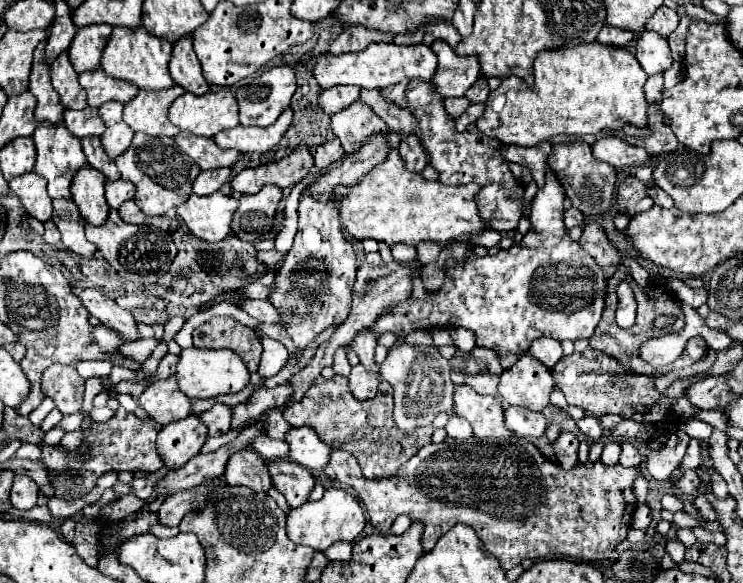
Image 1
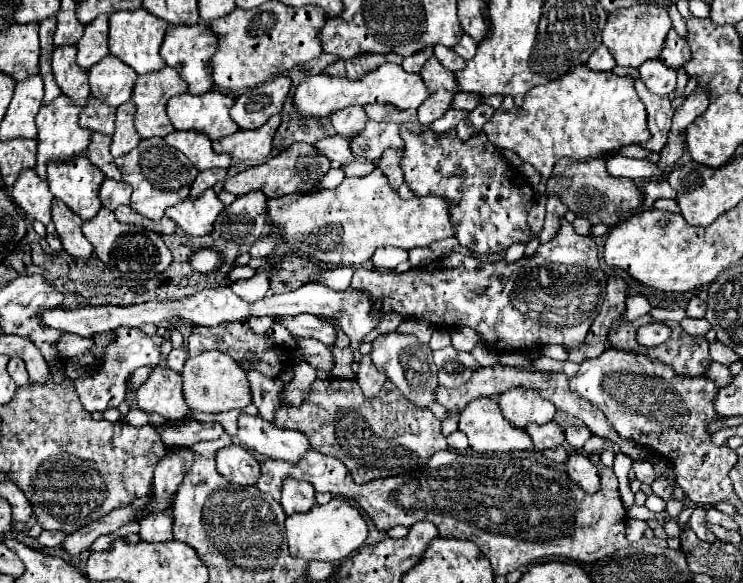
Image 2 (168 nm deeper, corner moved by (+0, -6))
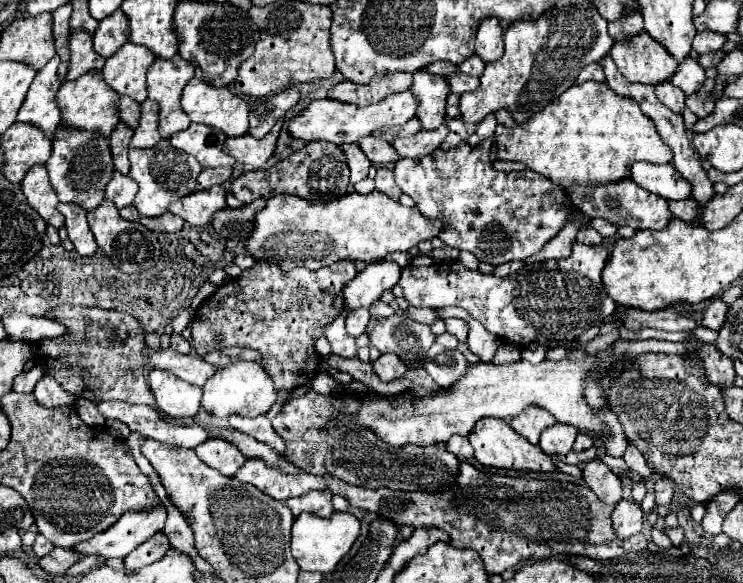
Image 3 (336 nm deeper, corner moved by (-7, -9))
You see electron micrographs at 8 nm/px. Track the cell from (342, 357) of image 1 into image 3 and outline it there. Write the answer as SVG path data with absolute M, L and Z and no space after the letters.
M356 309L350 311L346 317L346 331L350 337L360 337L366 331L366 323L370 321L368 309Z

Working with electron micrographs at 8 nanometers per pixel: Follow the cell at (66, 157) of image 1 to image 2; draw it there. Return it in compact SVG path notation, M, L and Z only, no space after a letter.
M61 94L59 100L53 100L49 104L43 104L39 114L37 114L37 130L39 130L39 152L37 152L37 174L41 178L45 178L45 168L49 160L69 160L73 156L83 154L83 150L89 146L91 134L89 128L81 128L79 124L79 114L83 112L83 108L77 108L77 104L73 104L73 100L69 100L69 96Z

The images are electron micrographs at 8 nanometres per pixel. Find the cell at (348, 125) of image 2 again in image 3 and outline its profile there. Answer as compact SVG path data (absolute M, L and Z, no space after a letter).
M374 135L362 137L362 139L358 141L358 145L360 145L360 149L364 151L364 155L366 155L372 163L388 165L388 163L398 161L398 155L396 155L396 151L392 149L392 145L386 143L386 141L380 141L380 139L374 137Z

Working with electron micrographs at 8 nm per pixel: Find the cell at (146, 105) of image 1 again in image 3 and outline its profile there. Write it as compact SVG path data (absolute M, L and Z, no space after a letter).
M180 57L156 59L148 69L148 99L160 105L158 133L162 139L184 131L192 121L180 111L180 91L194 77L194 67L184 63Z

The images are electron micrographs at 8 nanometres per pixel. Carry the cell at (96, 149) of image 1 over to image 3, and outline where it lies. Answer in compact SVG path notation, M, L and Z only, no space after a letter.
M118 123L110 135L110 151L112 151L114 171L120 171L122 175L128 175L128 171L130 171L130 163L128 163L130 137L132 137L132 129L124 127L124 123Z

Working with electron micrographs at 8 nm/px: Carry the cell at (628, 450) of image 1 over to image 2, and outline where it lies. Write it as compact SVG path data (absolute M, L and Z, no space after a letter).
M635 460L633 462L633 470L635 470L635 476L637 476L637 480L639 482L643 482L643 484L647 484L647 486L651 486L653 482L655 482L655 470L653 470L653 466L649 464L649 462L639 462L639 460Z

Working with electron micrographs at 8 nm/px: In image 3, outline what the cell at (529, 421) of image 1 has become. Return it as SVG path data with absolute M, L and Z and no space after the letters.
M556 423L552 427L548 427L542 437L540 437L540 447L548 453L548 455L566 455L572 449L572 443L576 439L578 429L572 425L564 425L564 423Z

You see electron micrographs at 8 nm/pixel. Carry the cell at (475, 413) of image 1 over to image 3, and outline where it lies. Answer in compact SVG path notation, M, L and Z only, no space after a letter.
M496 417L480 419L474 425L468 439L474 447L474 457L480 465L502 467L502 469L526 469L526 471L554 471L556 469L540 445L526 443L526 439L522 435L518 435L516 431L512 431L508 421L504 421L504 419L496 419Z

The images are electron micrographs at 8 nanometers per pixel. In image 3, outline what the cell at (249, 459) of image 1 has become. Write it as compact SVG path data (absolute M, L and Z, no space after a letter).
M216 437L196 447L196 455L204 463L208 463L212 469L220 471L226 477L232 477L248 461L248 457L238 447L234 447L232 443L224 439L216 439Z

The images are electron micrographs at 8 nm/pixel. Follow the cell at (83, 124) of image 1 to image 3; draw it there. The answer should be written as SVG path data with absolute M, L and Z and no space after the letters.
M120 97L120 101L118 101L118 119L122 123L126 123L130 129L134 129L138 119L140 119L138 113L140 113L140 105L136 101L132 101L128 97Z

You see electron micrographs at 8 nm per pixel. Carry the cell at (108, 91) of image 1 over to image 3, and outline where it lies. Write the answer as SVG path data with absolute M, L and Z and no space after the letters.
M124 43L104 63L104 81L118 93L136 99L146 99L146 71L152 65L154 55L146 47Z

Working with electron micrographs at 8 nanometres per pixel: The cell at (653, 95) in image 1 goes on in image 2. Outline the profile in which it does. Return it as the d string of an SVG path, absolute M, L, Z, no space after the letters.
M615 66L613 74L617 74L617 76L631 76L635 80L635 90L637 90L637 96L641 98L641 102L647 108L647 114L649 114L647 120L649 120L649 130L651 130L649 144L641 144L641 146L649 148L653 152L661 152L665 142L667 142L667 134L671 132L673 112L671 112L669 96L655 96L653 92L649 92L645 88L645 84L641 82L641 78L639 78L639 70Z

